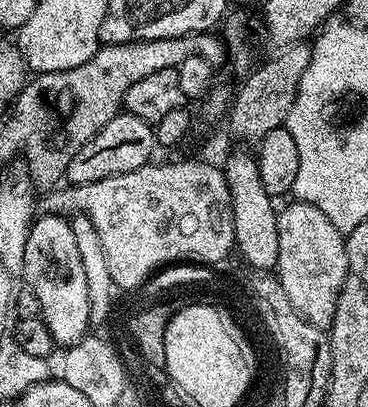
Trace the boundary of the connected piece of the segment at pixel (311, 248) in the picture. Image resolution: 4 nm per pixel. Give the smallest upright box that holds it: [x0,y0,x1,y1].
[274,201,347,328]

